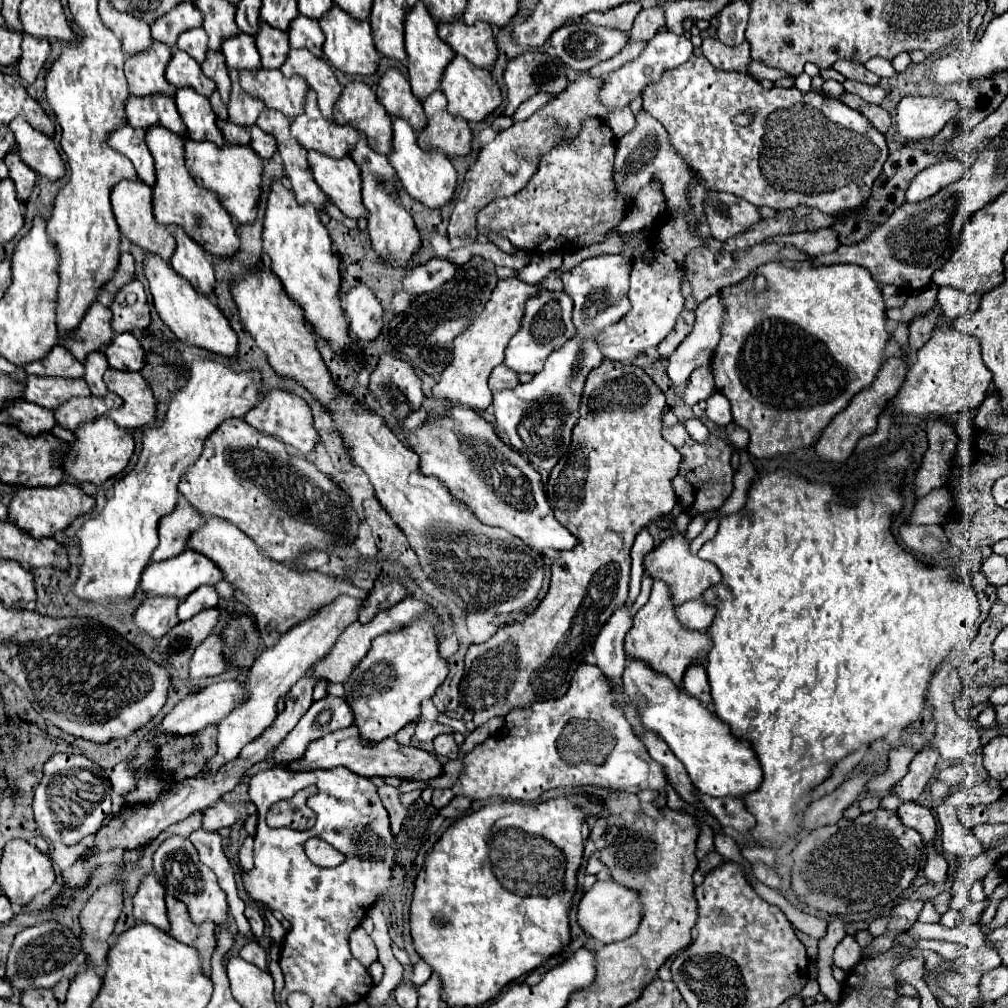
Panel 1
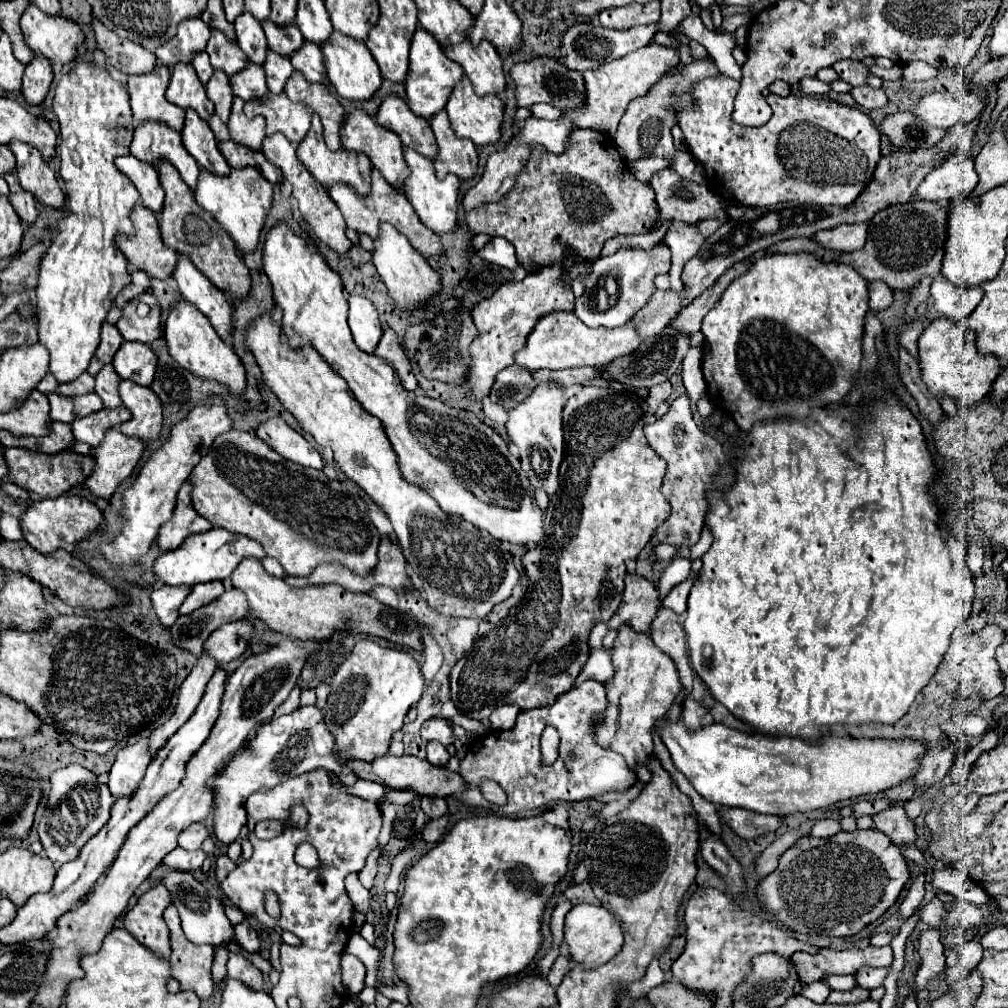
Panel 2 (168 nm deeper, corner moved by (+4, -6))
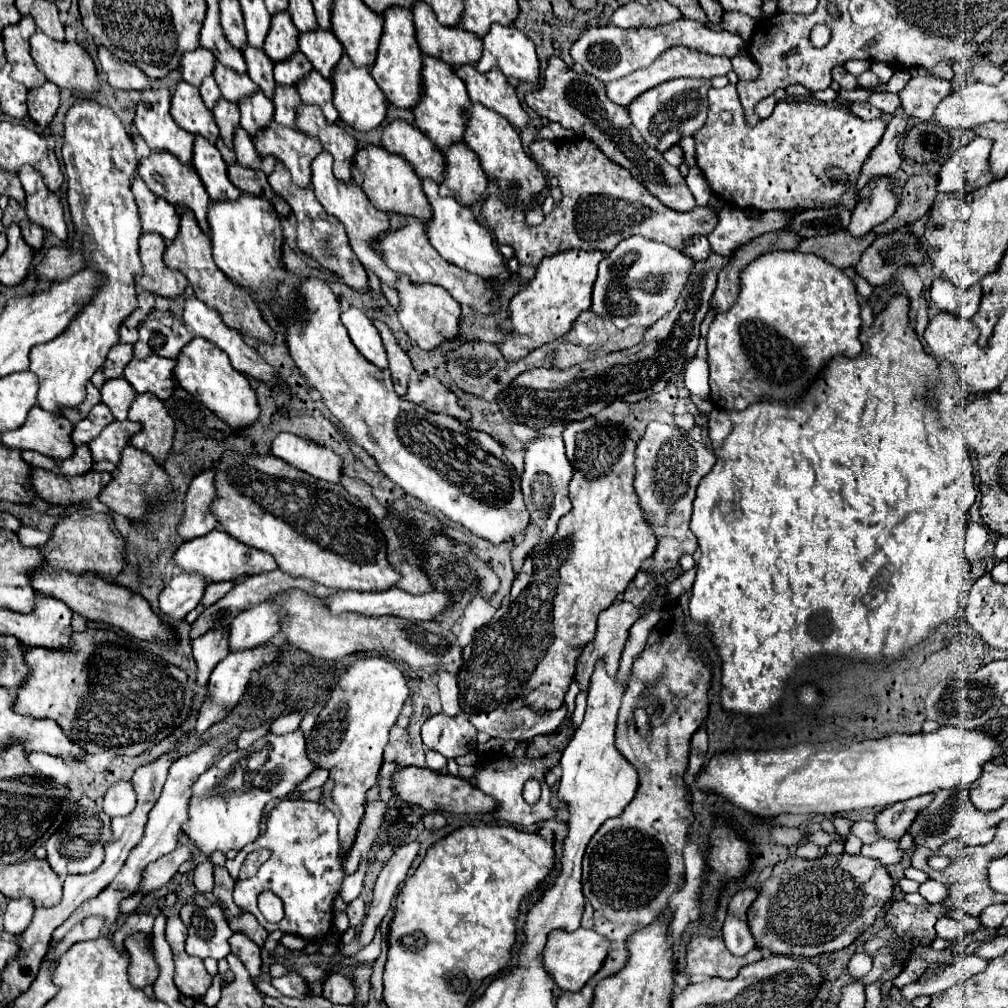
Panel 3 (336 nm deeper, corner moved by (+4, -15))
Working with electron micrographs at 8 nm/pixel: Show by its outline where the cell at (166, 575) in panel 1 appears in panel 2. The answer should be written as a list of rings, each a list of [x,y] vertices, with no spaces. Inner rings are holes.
[[[219,527],[209,529],[207,533],[199,533],[199,535],[189,535],[175,551],[169,553],[161,553],[161,557],[155,563],[155,577],[161,583],[169,583],[169,585],[197,585],[197,583],[209,583],[213,579],[225,579],[233,573],[233,569],[245,559],[245,557],[255,557],[255,559],[263,559],[265,551],[263,547],[243,535],[237,533],[229,533],[223,531]]]

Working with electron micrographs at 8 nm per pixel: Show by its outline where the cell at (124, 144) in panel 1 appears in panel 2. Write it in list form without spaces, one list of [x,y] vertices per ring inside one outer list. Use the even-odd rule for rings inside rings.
[[[133,155],[127,157],[117,157],[115,165],[121,173],[125,173],[133,185],[137,187],[139,195],[141,195],[141,205],[151,209],[153,213],[161,213],[163,209],[163,187],[159,183],[159,173],[155,167],[135,159]]]

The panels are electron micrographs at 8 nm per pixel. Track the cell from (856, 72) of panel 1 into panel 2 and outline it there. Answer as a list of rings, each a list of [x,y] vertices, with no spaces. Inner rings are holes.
[[[843,59],[843,61],[837,61],[833,65],[833,69],[837,71],[839,79],[847,81],[849,85],[857,87],[857,85],[865,85],[865,79],[869,75],[867,67],[861,63],[861,61],[853,61],[853,59]]]

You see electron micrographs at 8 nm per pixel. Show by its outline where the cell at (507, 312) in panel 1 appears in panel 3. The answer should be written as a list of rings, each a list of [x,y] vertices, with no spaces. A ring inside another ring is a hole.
[[[559,252],[541,260],[535,278],[519,294],[511,298],[509,320],[513,330],[503,332],[503,340],[497,344],[507,362],[525,358],[535,348],[555,342],[565,336],[581,312],[591,306],[591,288],[597,278],[597,264],[607,252]]]

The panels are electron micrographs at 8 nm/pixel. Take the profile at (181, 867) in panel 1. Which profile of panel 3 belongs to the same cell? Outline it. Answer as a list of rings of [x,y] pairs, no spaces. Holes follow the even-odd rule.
[[[185,904],[179,912],[181,920],[189,928],[185,952],[197,958],[221,960],[229,954],[229,936],[233,934],[219,906],[199,908]]]

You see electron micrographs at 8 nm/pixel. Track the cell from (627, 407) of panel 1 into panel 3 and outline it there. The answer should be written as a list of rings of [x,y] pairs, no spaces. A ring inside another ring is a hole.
[[[593,416],[581,422],[569,422],[563,430],[567,458],[577,474],[569,484],[571,512],[559,520],[557,532],[549,540],[541,540],[525,558],[523,568],[511,586],[509,610],[489,624],[481,626],[473,640],[463,648],[463,664],[457,672],[459,704],[467,716],[507,708],[517,710],[531,706],[535,712],[557,710],[563,706],[567,688],[575,676],[575,664],[585,644],[595,632],[599,612],[609,608],[615,598],[629,586],[637,570],[649,560],[657,548],[657,538],[639,504],[633,488],[635,482],[635,448],[629,430],[615,422],[597,422]]]

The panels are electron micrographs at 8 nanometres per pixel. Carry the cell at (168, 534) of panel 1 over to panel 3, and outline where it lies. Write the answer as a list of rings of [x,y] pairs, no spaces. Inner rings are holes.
[[[207,468],[199,476],[195,476],[195,480],[191,480],[189,490],[185,494],[185,512],[181,522],[177,524],[177,534],[185,542],[205,536],[217,528],[217,520],[209,512],[209,502],[213,500],[213,496],[213,470]]]

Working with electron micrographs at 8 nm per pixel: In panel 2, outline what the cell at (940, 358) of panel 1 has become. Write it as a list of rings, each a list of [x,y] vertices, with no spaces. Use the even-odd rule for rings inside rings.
[[[935,319],[927,325],[923,335],[919,337],[919,357],[921,357],[921,377],[929,391],[941,399],[949,395],[959,399],[963,405],[979,403],[987,397],[995,377],[1001,373],[1001,363],[993,355],[981,355],[975,349],[975,333],[967,329],[963,323],[955,323],[953,319]]]

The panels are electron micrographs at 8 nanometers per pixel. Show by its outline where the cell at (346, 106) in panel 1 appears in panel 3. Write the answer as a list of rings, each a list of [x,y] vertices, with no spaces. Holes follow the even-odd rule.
[[[359,144],[353,160],[353,180],[363,186],[367,196],[371,196],[371,200],[375,200],[375,204],[383,212],[397,212],[427,220],[427,212],[431,212],[431,208],[427,208],[427,196],[423,196],[423,188],[419,184],[421,178],[415,174],[413,166],[403,156],[391,154],[383,146]]]

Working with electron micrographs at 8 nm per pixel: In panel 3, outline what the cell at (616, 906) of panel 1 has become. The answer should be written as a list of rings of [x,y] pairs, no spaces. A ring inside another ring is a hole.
[[[577,928],[573,932],[565,932],[565,930],[555,930],[549,936],[547,942],[547,952],[545,952],[545,968],[551,972],[555,984],[565,992],[579,992],[587,980],[591,976],[597,974],[597,970],[603,966],[605,958],[609,954],[609,940],[595,932],[595,930],[587,930],[587,928]]]

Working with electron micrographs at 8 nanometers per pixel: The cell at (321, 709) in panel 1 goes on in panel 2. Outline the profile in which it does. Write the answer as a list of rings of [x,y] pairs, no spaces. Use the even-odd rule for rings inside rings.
[[[301,707],[289,715],[271,719],[269,723],[257,729],[257,735],[249,741],[249,747],[237,751],[225,763],[225,767],[217,775],[213,775],[211,781],[207,781],[207,787],[213,793],[215,809],[213,837],[225,845],[233,843],[239,837],[241,827],[247,823],[245,803],[255,791],[263,787],[275,787],[275,783],[281,783],[291,775],[303,775],[315,769],[339,773],[341,767],[343,763],[335,759],[333,735],[327,731],[323,715],[317,707]]]

